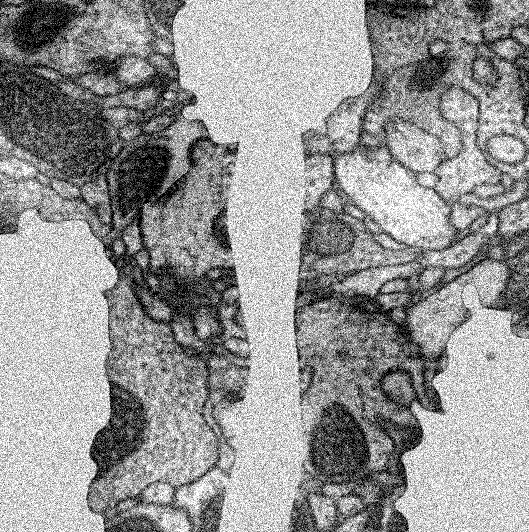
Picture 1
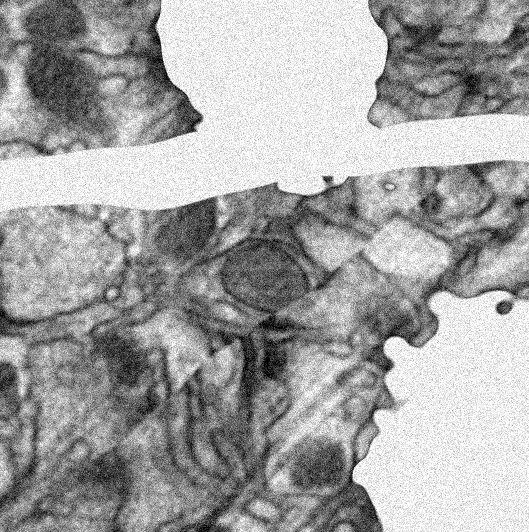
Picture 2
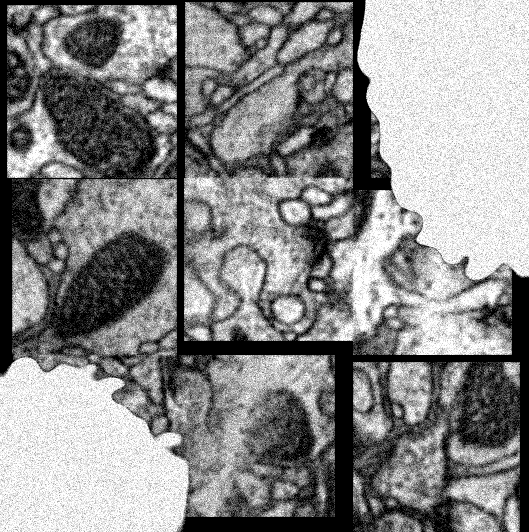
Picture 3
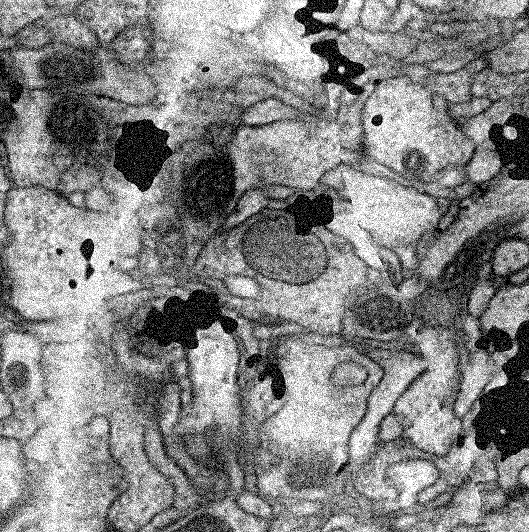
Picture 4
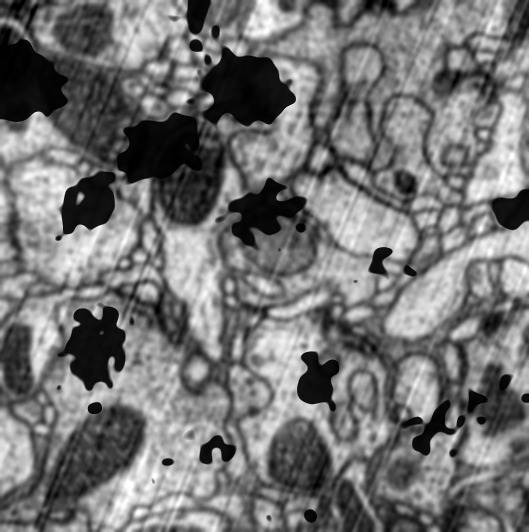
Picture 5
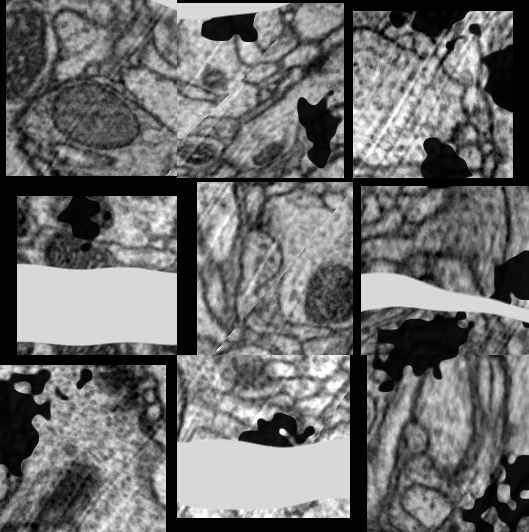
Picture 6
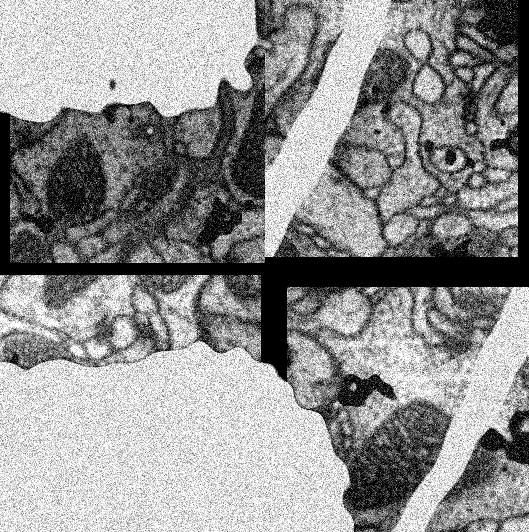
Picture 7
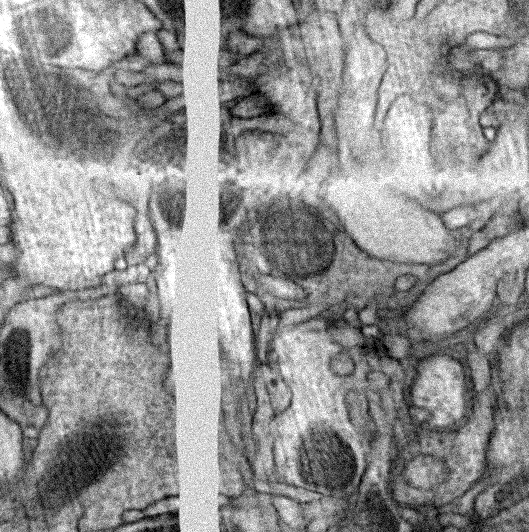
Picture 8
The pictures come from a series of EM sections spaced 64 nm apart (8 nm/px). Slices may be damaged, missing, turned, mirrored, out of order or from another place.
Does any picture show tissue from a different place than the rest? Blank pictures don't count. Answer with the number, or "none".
none

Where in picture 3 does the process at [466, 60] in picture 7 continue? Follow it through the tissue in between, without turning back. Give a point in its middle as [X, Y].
[293, 211]

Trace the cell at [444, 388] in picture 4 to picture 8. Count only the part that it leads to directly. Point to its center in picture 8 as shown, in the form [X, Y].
[439, 389]

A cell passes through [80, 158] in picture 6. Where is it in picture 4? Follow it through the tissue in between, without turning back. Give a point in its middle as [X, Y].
[241, 286]

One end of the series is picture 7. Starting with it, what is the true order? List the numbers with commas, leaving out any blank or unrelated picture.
7, 1, 3, 5, 8, 6, 2, 4

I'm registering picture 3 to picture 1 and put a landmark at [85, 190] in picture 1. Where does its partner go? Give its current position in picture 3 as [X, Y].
[136, 370]

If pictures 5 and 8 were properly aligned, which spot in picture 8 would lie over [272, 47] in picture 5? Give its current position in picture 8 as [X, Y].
[278, 44]

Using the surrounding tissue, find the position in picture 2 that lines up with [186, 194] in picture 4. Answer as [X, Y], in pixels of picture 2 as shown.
[168, 230]

